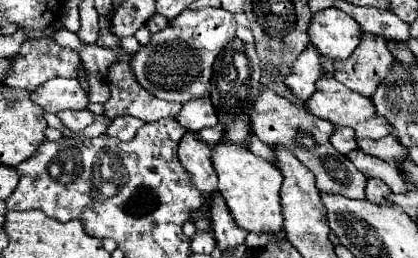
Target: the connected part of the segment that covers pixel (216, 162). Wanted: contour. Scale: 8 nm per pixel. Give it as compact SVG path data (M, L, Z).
M221 141L211 151L211 163L217 171L219 193L223 195L239 227L251 233L277 233L283 227L283 215L279 205L281 173L277 173L269 161L253 155L243 145Z

